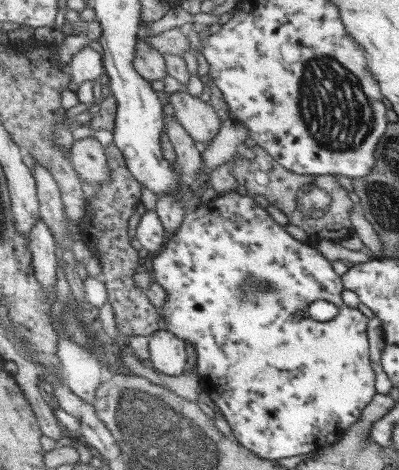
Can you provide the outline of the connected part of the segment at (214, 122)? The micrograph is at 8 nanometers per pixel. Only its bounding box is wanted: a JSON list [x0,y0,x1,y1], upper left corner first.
[170,92,223,145]

